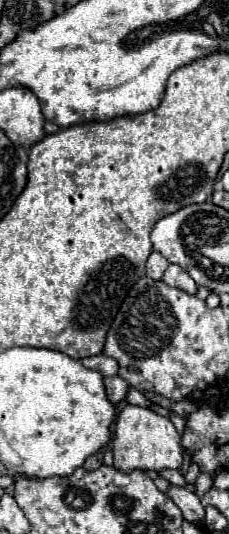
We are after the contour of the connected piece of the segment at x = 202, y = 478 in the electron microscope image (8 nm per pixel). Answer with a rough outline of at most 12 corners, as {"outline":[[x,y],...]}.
{"outline":[[200,473],[194,487],[198,497],[212,487],[212,477]]}

